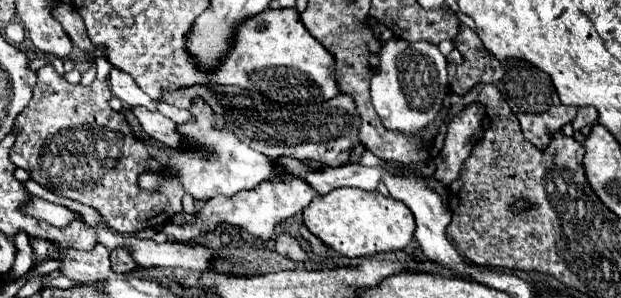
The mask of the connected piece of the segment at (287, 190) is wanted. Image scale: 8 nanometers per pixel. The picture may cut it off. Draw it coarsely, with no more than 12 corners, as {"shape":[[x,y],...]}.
{"shape":[[304,180],[260,182],[210,198],[196,222],[168,224],[176,240],[236,226],[270,240],[318,196]]}

